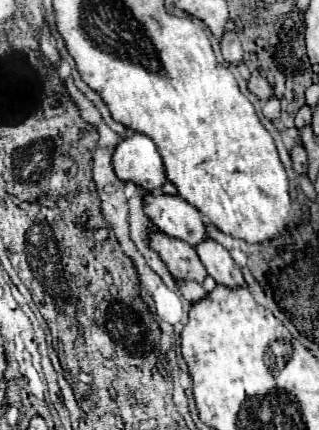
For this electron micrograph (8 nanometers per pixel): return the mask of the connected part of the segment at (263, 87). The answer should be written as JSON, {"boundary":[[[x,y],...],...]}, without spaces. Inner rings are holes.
{"boundary":[[[254,70],[254,72],[252,72],[252,76],[250,76],[250,80],[248,80],[248,90],[250,90],[254,96],[258,96],[260,100],[268,100],[268,98],[274,96],[272,86],[268,84],[264,72],[260,72],[260,70]]]}

